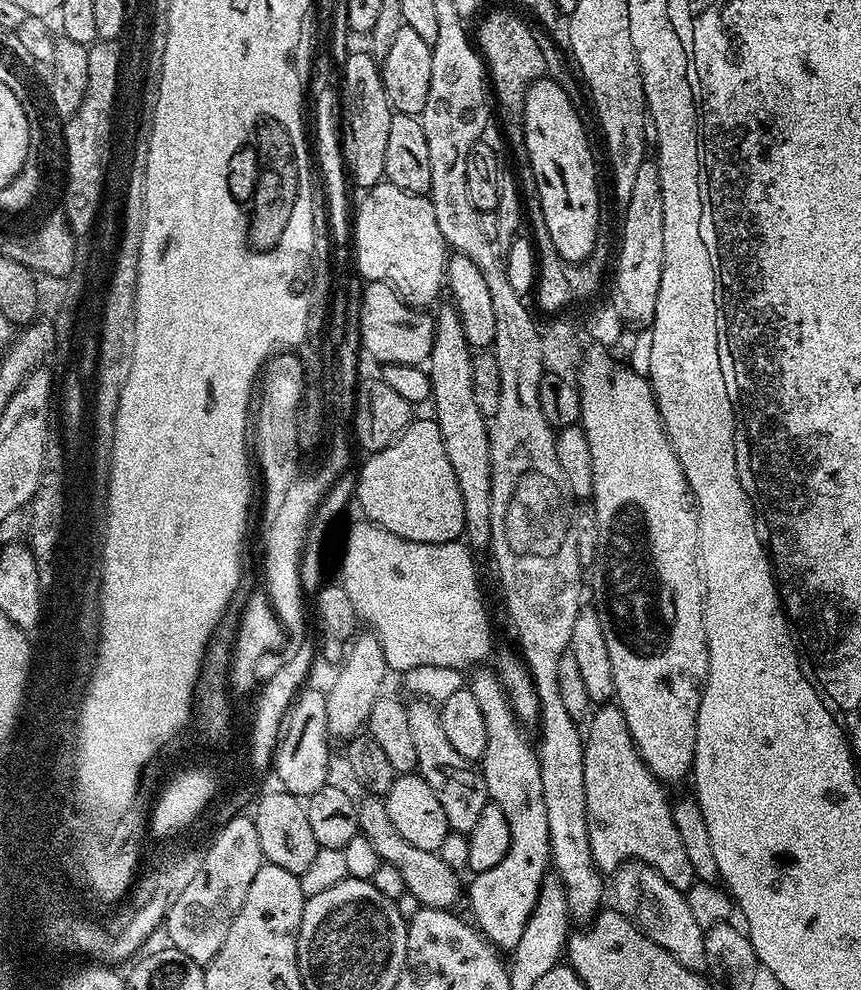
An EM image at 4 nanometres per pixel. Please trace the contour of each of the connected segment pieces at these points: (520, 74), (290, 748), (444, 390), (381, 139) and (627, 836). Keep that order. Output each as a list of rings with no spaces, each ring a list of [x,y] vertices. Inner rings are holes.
[[[512,12],[490,13],[477,26],[476,32],[474,28],[474,44],[488,70],[490,92],[498,109],[499,123],[508,120],[508,124],[524,127],[526,90],[529,84],[545,75],[544,52],[540,49],[535,34],[528,29],[529,21],[523,15]]]
[[[304,686],[296,693],[295,699],[283,719],[283,729],[274,753],[274,771],[276,770],[276,776],[280,779],[279,787],[292,796],[307,798],[329,783],[328,743],[330,743],[330,737],[326,726],[326,695],[321,689],[319,692],[316,688]]]
[[[447,306],[440,313],[435,313],[436,329],[434,342],[426,361],[426,371],[432,383],[431,403],[436,403],[434,419],[438,430],[442,430],[442,446],[446,446],[446,458],[450,458],[450,466],[454,466],[454,478],[458,478],[458,490],[462,490],[462,506],[464,507],[464,536],[473,549],[487,549],[492,542],[490,526],[490,506],[492,505],[492,459],[490,458],[490,442],[488,441],[489,421],[478,410],[478,401],[474,399],[474,374],[472,373],[473,349],[468,347],[468,339],[462,330],[462,322],[458,318],[455,307]]]
[[[349,51],[346,62],[342,65],[342,72],[344,72],[344,89],[340,88],[338,93],[340,97],[340,124],[342,125],[342,145],[346,172],[353,185],[356,183],[360,190],[367,190],[384,180],[386,145],[390,135],[390,118],[394,115],[394,109],[384,89],[381,65],[373,58],[371,51]]]
[[[604,702],[599,705],[600,708],[596,713],[591,713],[592,721],[588,724],[588,732],[584,736],[584,785],[586,786],[586,826],[588,827],[590,854],[597,868],[601,873],[612,874],[624,861],[640,861],[648,864],[653,870],[660,872],[662,878],[666,878],[672,887],[676,887],[680,892],[691,893],[692,883],[698,876],[698,869],[690,866],[690,858],[686,858],[686,850],[682,850],[682,838],[678,838],[678,826],[674,826],[674,818],[672,817],[672,805],[669,797],[664,797],[665,789],[662,787],[661,781],[657,780],[651,770],[644,764],[643,758],[640,757],[640,751],[636,749],[636,744],[632,741],[630,730],[626,726],[626,718],[622,714],[619,706],[612,702]]]

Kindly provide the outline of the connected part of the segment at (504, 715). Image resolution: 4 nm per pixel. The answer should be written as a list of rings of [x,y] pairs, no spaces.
[[[488,666],[477,667],[470,676],[478,711],[482,713],[482,722],[486,722],[486,750],[478,767],[486,782],[489,801],[506,814],[506,826],[510,826],[510,850],[506,850],[506,858],[502,858],[498,866],[471,877],[472,885],[466,888],[466,904],[468,900],[472,907],[471,919],[484,939],[497,950],[511,950],[522,939],[522,930],[526,930],[526,922],[530,922],[540,887],[550,870],[550,822],[546,822],[537,749],[524,737],[525,729],[517,720],[495,671],[484,667]]]

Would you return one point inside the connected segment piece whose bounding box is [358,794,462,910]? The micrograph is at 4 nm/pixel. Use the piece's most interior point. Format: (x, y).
(426, 877)

